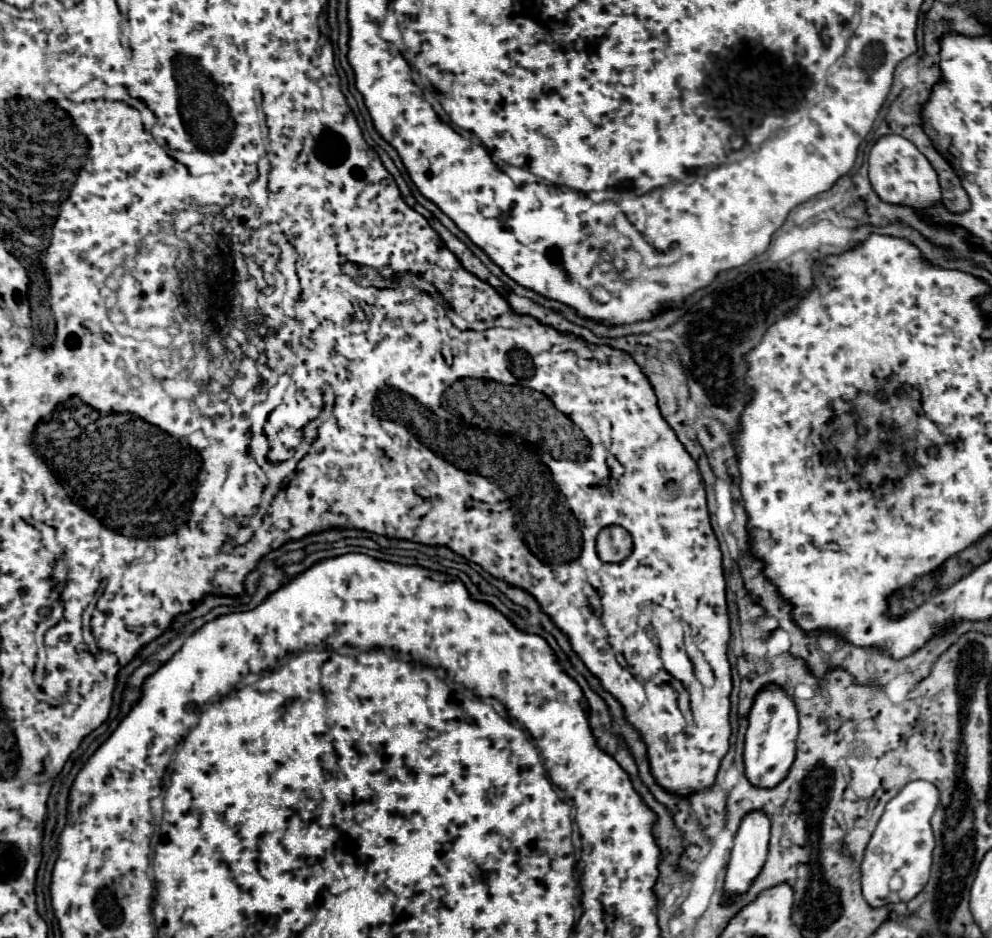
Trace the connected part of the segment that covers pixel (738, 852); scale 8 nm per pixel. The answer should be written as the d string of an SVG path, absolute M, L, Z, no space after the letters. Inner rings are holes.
M754 809L742 817L740 827L734 837L728 873L726 873L726 895L736 895L746 891L756 879L762 863L768 855L770 839L770 819L762 809Z

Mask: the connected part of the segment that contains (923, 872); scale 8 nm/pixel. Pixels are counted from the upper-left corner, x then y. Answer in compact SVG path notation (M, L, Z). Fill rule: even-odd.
M930 781L908 783L898 797L888 803L862 861L862 895L866 901L876 901L876 905L882 907L888 903L910 901L922 891L930 877L934 849L930 817L938 803L940 791Z

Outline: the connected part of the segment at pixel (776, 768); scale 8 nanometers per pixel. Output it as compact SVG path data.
M768 683L756 693L750 715L748 715L744 765L752 785L774 787L786 777L786 771L790 769L794 761L796 735L798 735L798 715L796 715L794 701L786 695L786 691L780 685Z

